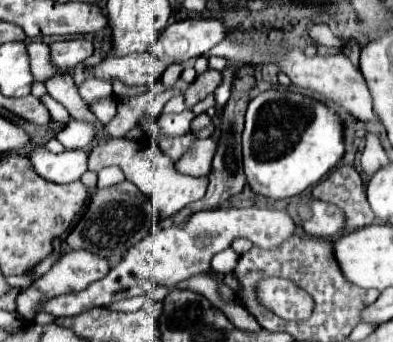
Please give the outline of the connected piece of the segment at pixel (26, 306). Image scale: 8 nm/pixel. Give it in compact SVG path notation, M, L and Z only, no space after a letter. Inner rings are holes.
M68 250L52 264L52 268L46 274L42 274L24 292L18 294L18 298L16 298L16 312L20 316L32 320L36 316L40 304L46 302L48 298L54 298L54 296L60 296L60 294L70 294L70 292L80 292L80 290L88 288L92 282L104 278L108 272L110 272L110 262L106 258L90 254L88 250Z

